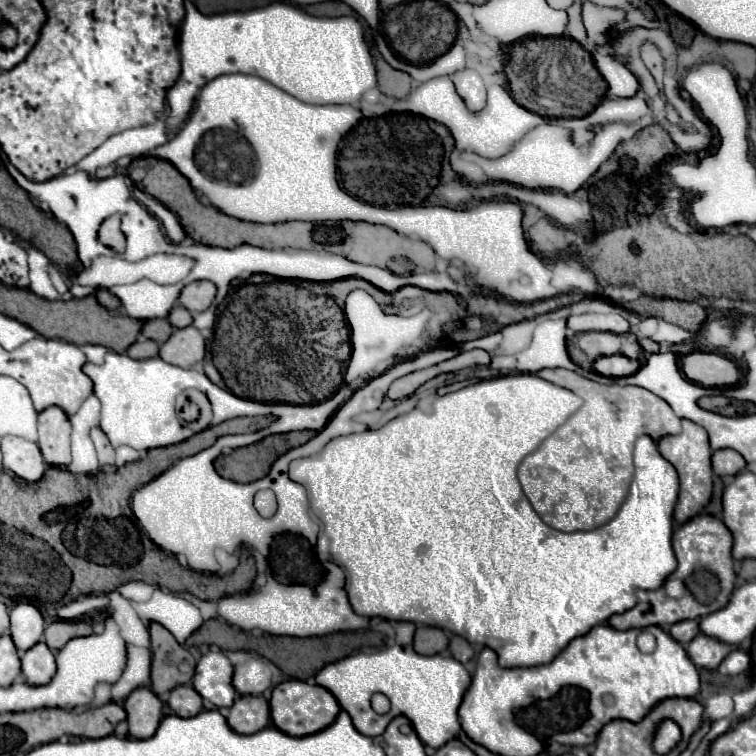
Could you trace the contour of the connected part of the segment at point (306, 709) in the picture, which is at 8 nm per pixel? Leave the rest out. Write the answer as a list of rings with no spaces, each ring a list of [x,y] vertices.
[[[283,681],[273,689],[271,695],[271,717],[273,723],[277,725],[277,729],[281,729],[287,735],[293,737],[305,737],[305,735],[313,735],[323,731],[325,727],[329,727],[335,717],[339,715],[339,703],[335,701],[335,697],[321,685],[309,685],[305,681]]]

